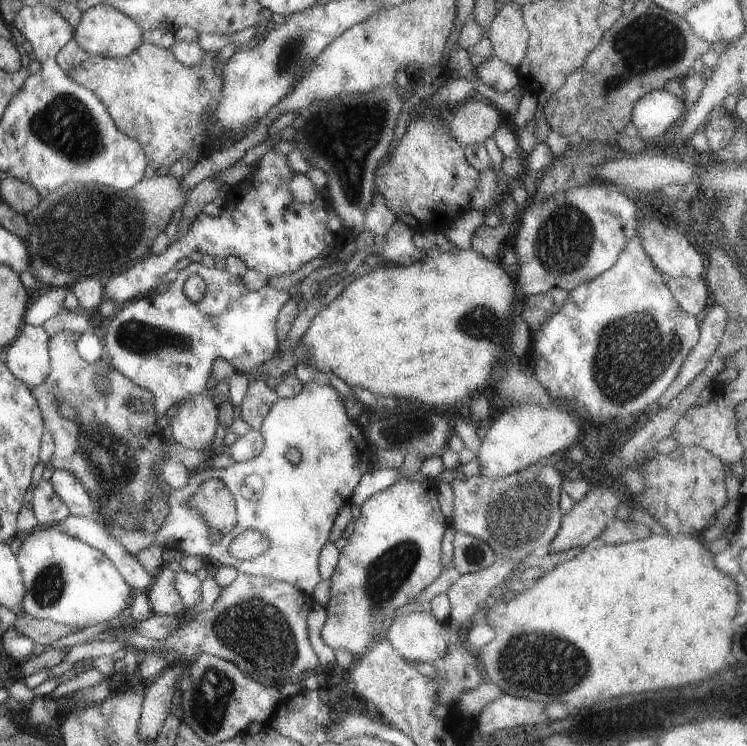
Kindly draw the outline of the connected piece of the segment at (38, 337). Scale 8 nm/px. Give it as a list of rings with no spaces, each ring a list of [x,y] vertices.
[[[22,324],[17,336],[3,352],[5,368],[27,388],[39,386],[48,375],[49,338],[41,326]]]

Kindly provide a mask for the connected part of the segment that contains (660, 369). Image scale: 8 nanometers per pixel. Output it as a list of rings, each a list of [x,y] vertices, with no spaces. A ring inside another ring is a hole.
[[[636,230],[635,236],[632,236],[627,246],[619,252],[619,256],[617,256],[617,260],[611,265],[611,268],[608,268],[599,276],[595,276],[595,278],[592,278],[589,282],[579,284],[579,286],[569,290],[565,304],[563,304],[555,314],[551,314],[543,324],[539,324],[537,330],[530,330],[532,336],[531,340],[529,340],[528,353],[526,355],[533,363],[533,374],[536,380],[547,392],[550,400],[557,401],[559,400],[558,398],[561,398],[562,400],[574,402],[578,407],[582,407],[585,412],[587,412],[587,414],[583,414],[585,418],[590,417],[590,419],[587,420],[591,420],[591,422],[594,422],[596,425],[600,422],[606,422],[606,420],[609,419],[620,424],[622,418],[629,418],[629,416],[633,416],[633,414],[645,414],[647,409],[653,409],[655,400],[672,384],[685,357],[697,342],[699,336],[698,324],[698,318],[681,310],[673,300],[666,286],[665,276],[649,262],[649,258],[647,258],[647,255],[643,252],[643,248],[641,248],[641,242],[639,242],[639,236],[637,236]]]

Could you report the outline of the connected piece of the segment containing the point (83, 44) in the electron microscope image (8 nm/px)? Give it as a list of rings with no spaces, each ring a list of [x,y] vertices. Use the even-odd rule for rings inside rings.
[[[98,3],[81,13],[77,26],[73,29],[73,40],[77,46],[87,52],[88,56],[106,56],[121,58],[131,54],[141,43],[142,30],[128,16],[121,14],[115,8]]]

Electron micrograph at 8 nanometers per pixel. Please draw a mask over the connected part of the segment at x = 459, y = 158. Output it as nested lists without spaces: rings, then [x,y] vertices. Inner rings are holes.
[[[415,111],[395,148],[374,170],[375,190],[381,193],[395,220],[415,232],[441,232],[470,209],[471,190],[479,174],[465,158],[462,146],[449,134],[446,115],[422,116]]]

